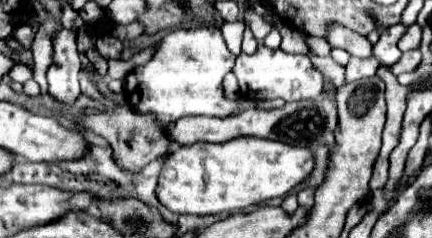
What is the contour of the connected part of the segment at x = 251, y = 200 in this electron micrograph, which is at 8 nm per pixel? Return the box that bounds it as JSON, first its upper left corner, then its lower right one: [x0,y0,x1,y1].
[157,137,315,213]

